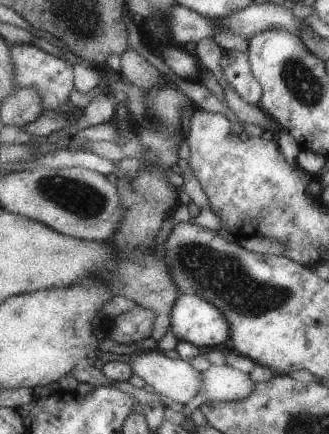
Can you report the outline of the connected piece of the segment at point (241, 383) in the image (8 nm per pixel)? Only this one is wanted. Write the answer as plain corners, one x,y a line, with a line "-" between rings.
211,365
202,371
202,388
200,392
185,404
185,412
191,413
202,402
218,400
242,400
254,392
254,382
248,374
240,372
228,365

